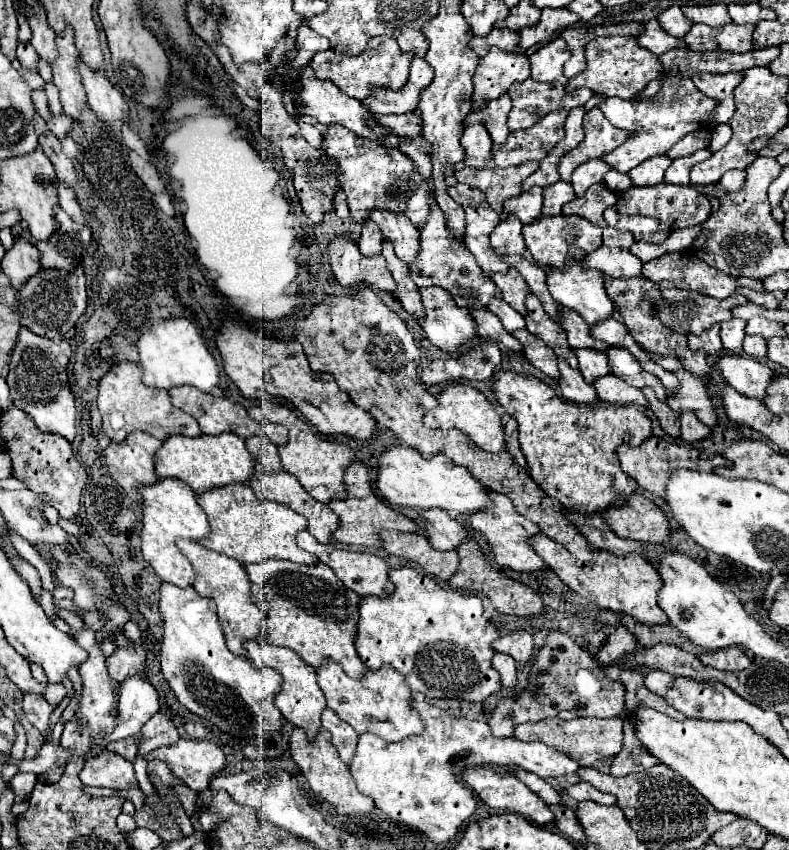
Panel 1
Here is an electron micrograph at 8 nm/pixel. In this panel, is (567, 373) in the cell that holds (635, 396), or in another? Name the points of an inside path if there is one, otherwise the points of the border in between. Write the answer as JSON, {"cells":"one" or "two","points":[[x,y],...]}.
{"cells":"two","points":[[593,385],[595,387],[596,393],[599,395],[601,404]]}

